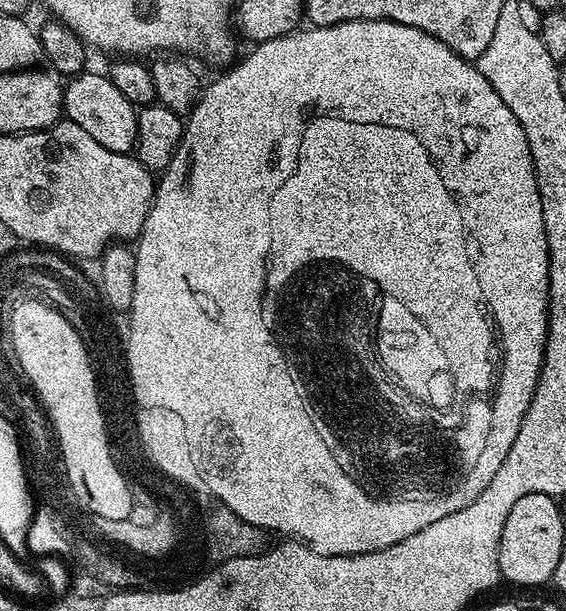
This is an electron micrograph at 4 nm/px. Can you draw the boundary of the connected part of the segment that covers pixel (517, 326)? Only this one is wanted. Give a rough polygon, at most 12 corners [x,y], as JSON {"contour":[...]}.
{"contour":[[350,20],[202,89],[131,368],[326,556],[481,494],[547,345],[521,122]]}

